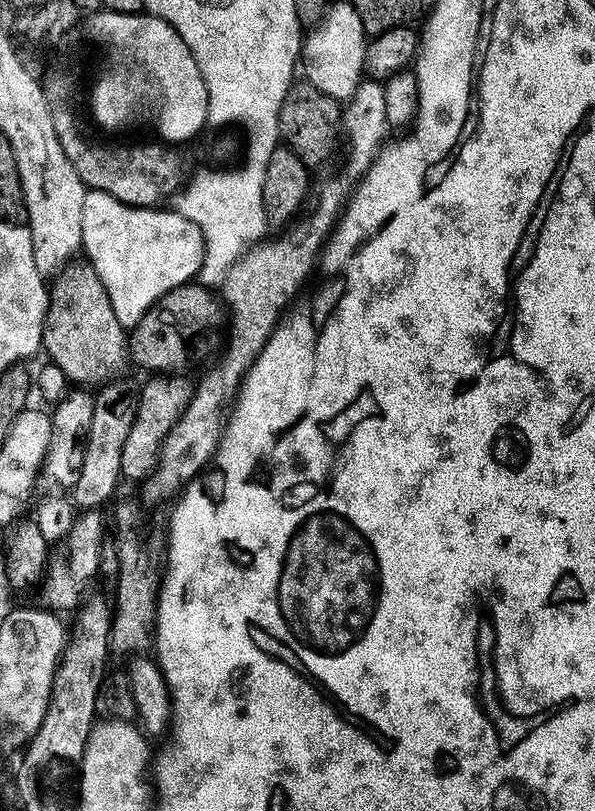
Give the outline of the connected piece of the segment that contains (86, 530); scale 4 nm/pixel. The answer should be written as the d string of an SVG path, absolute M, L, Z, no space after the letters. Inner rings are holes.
M85 509L75 515L71 530L64 542L67 546L66 560L49 559L43 577L39 605L49 611L64 614L66 610L79 609L93 593L94 582L100 568L100 550L104 536L102 513L99 509Z

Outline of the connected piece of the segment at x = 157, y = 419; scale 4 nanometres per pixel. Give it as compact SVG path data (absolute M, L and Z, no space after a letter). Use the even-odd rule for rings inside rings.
M166 374L163 376L150 376L143 388L138 392L138 408L132 428L124 442L121 452L121 475L141 481L152 473L159 465L159 458L162 454L162 442L167 441L172 429L184 416L184 412L192 401L196 389L193 382L186 374Z

